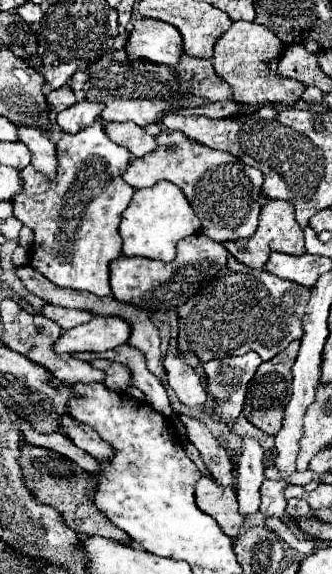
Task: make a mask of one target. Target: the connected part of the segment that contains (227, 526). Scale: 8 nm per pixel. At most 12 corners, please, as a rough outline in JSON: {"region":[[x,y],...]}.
{"region":[[212,476],[196,484],[196,504],[228,536],[246,516],[238,510],[236,488]]}

